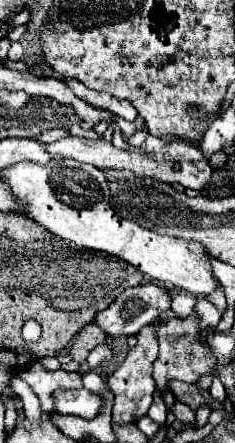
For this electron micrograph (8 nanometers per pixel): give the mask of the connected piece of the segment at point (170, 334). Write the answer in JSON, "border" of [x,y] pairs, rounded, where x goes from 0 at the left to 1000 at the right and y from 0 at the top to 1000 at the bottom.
{"border":[[[813,709],[787,722],[702,727],[702,736],[685,736],[668,745],[668,758],[677,758],[677,808],[660,817],[651,853],[689,892],[698,874],[723,858],[753,856],[813,867],[813,862],[838,862],[864,844],[889,844],[889,835],[915,826],[906,795],[872,777],[855,777],[838,709]]]}

